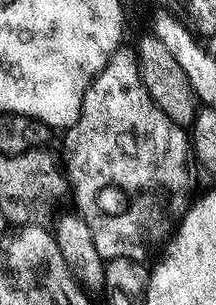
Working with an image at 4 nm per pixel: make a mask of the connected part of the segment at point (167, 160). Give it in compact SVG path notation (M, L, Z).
M120 50L112 54L89 86L77 122L66 129L64 136L67 136L63 140L63 152L67 155L65 171L73 200L75 196L78 215L93 233L97 252L103 261L113 258L146 261L151 248L158 249L179 227L179 221L193 203L191 191L195 188L195 180L191 177L193 149L188 129L177 126L177 122L149 98L149 90L145 90L145 82L141 82L139 58L134 51Z

